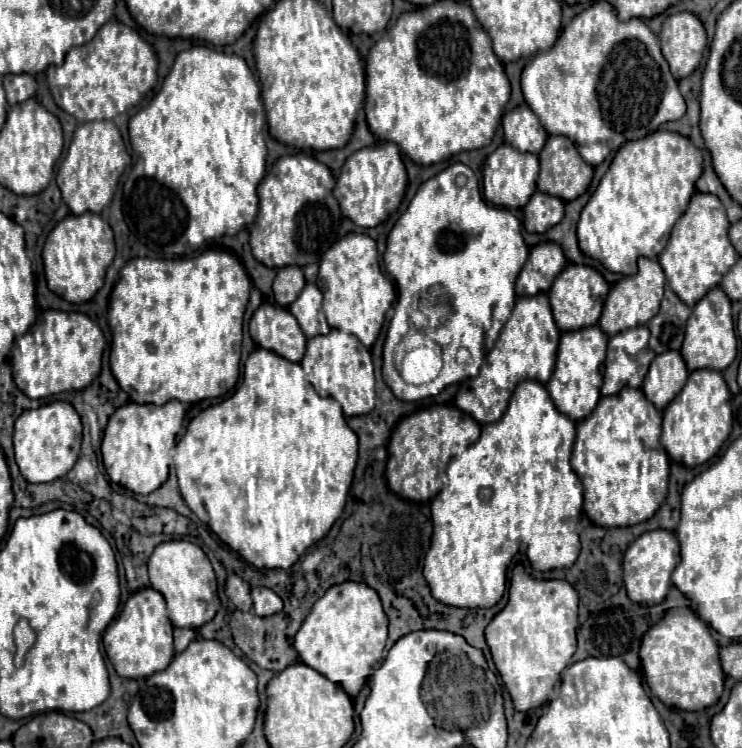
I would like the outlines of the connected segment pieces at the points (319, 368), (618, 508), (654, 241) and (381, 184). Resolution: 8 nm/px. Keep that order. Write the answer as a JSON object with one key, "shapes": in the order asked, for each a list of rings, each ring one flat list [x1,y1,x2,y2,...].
{"shapes":[[[332,329,328,335,312,337,306,345,306,353,300,365,322,397,332,397,342,405,347,422,352,416,366,415,374,409,376,391,372,355,370,349,364,347,354,335,348,335,340,329]],[[624,389,610,397,600,397,600,403,588,415,576,423,576,443,572,449,572,469,584,485,584,513,600,527,626,527,636,525,654,515,668,493,670,459,660,445,662,411,658,411,640,389]],[[654,131,642,139,624,143,624,147,620,147,618,153,614,155,614,161,606,171,606,175,602,177,598,189,582,209,582,215,578,221,580,249,588,257,600,261,608,271,634,275,636,261,640,255,648,259,656,259,666,247,676,219,684,213,692,193,696,191,694,185,700,173,702,173,702,151,688,137,680,133]],[[376,143,352,153,340,169,334,195,340,203,344,217,360,227,374,227,382,223,392,211,398,209,406,191,406,167,396,143]]]}

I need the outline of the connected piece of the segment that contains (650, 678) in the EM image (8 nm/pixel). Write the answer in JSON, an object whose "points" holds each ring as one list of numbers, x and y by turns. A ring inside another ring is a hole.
{"points":[[676,607,664,615,658,627,652,627,640,645,640,661,642,661,642,671,646,677,646,683,664,705,676,707,676,709,686,709,686,711,698,711,704,707,710,707,718,701,722,687,724,687,724,671,720,667,718,659,718,643,710,637,710,631,702,619,690,609,690,607],[662,625,672,625,668,631,662,631]]}

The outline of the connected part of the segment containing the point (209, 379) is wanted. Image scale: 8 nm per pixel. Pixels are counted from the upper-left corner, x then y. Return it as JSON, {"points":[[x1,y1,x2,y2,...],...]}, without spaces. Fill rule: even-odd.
{"points":[[206,249,192,259,130,259,120,269,120,279,112,289,108,309,108,323,112,329,110,367,130,399,134,403,156,405,170,399,195,404,231,392,240,375,242,317,250,287,250,277,240,259,220,249]]}

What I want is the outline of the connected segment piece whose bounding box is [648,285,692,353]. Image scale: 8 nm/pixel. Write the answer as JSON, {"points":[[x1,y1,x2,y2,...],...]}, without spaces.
{"points":[[666,285,660,311,656,317,648,321,650,347,654,353,680,349,680,343,684,339,686,319,690,313,692,309,678,299,678,295,670,289,670,285]]}

